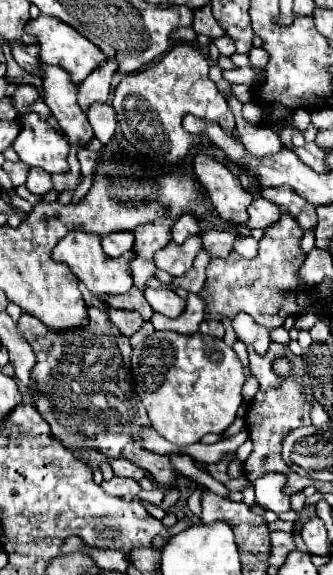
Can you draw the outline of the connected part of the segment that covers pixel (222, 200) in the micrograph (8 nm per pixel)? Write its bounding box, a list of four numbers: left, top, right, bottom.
[192,150,254,224]

